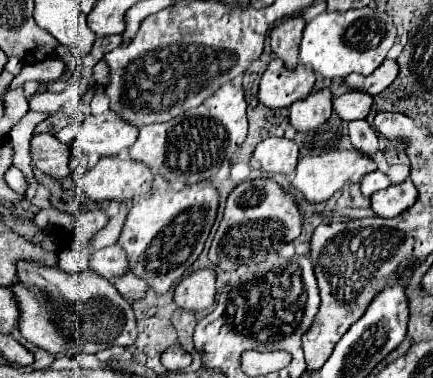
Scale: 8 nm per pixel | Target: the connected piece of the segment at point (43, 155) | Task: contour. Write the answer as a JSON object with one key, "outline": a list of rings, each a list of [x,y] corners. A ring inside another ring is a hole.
{"outline":[[[37,134],[31,138],[31,160],[33,166],[45,172],[51,178],[67,178],[69,176],[69,146],[61,144],[51,134]]]}

